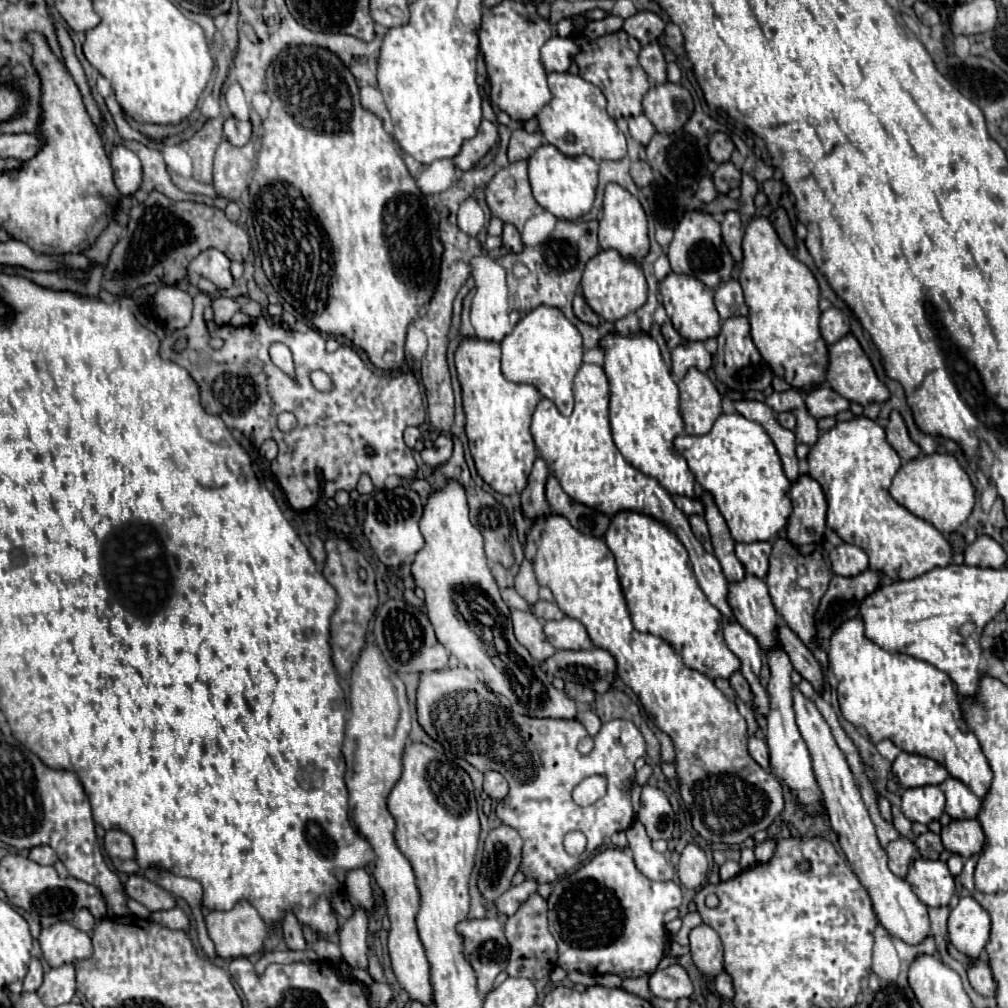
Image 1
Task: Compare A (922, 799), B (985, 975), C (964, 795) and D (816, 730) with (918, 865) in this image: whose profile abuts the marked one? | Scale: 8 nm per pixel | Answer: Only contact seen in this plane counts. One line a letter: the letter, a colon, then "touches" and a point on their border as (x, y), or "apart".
A: apart
B: apart
C: apart
D: touches (915, 893)

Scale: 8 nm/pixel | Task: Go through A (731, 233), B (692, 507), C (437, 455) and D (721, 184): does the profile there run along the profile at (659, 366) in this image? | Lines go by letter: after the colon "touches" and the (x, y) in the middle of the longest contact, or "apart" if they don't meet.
A: apart
B: touches (685, 496)
C: apart
D: apart

